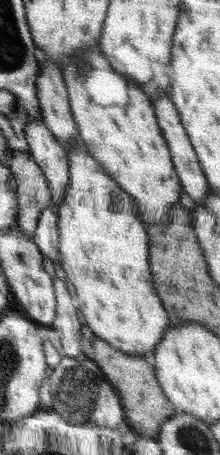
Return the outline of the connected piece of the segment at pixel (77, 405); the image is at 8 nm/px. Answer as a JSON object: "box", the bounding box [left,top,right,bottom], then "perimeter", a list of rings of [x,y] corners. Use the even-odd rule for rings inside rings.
{"box":[49,356,125,428],"perimeter":[[[63,356],[53,371],[49,377],[52,394],[50,410],[55,411],[64,420],[115,428],[125,419],[116,389],[108,382],[105,373],[101,373],[100,367],[93,359]]]}

